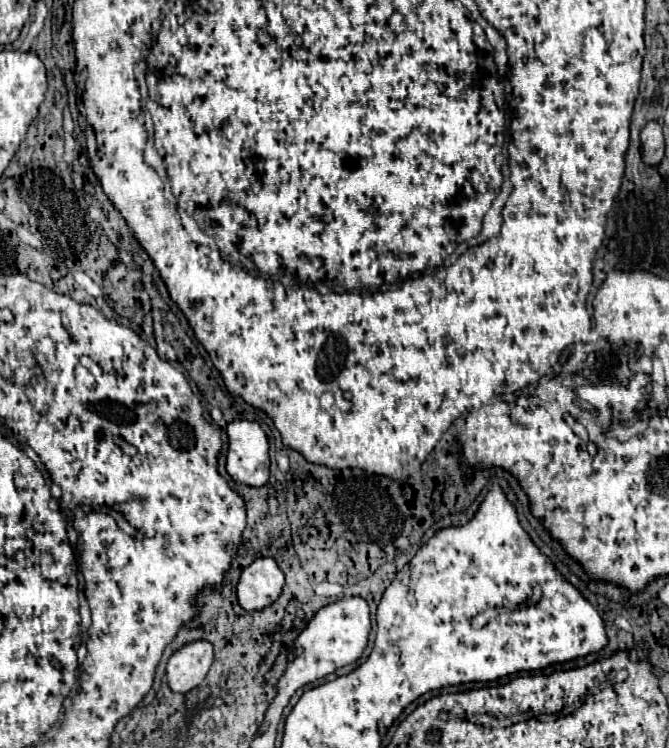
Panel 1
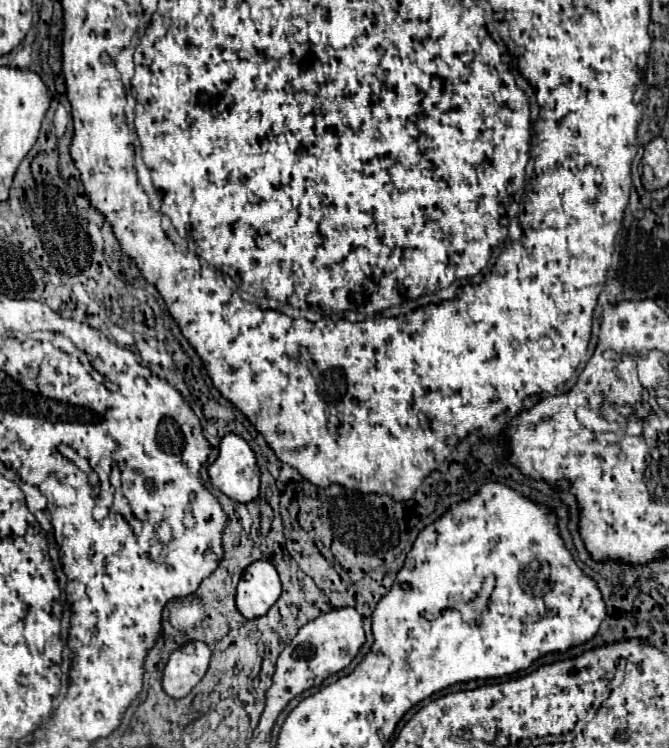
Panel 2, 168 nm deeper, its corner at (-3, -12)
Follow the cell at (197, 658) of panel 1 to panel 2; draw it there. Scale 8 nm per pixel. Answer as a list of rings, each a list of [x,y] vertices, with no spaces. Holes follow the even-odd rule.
[[[194,642],[192,652],[174,650],[162,672],[162,688],[172,698],[186,696],[206,674],[210,664],[210,648],[204,642]]]

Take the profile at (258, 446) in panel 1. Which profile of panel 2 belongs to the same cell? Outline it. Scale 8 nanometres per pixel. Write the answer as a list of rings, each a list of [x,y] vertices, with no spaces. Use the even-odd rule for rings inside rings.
[[[236,434],[220,440],[218,456],[208,466],[212,486],[222,490],[230,500],[248,504],[260,492],[260,470],[248,442]]]

